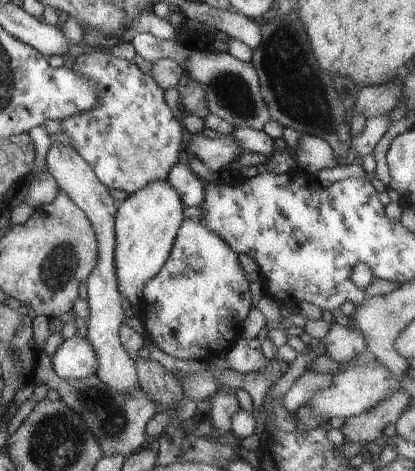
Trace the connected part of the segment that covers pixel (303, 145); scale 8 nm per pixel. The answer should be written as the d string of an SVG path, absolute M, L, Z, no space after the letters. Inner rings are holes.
M303 134L295 151L300 172L313 173L315 176L321 169L337 166L334 148L323 138Z

